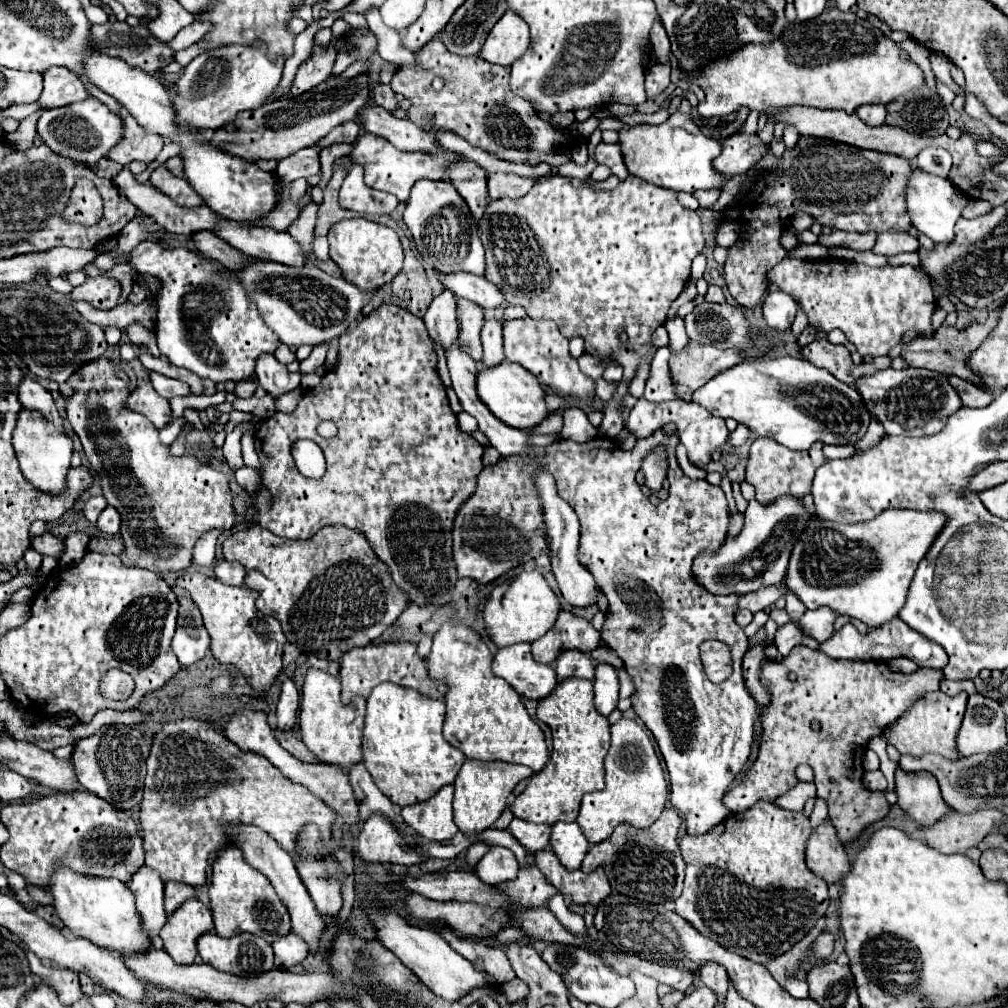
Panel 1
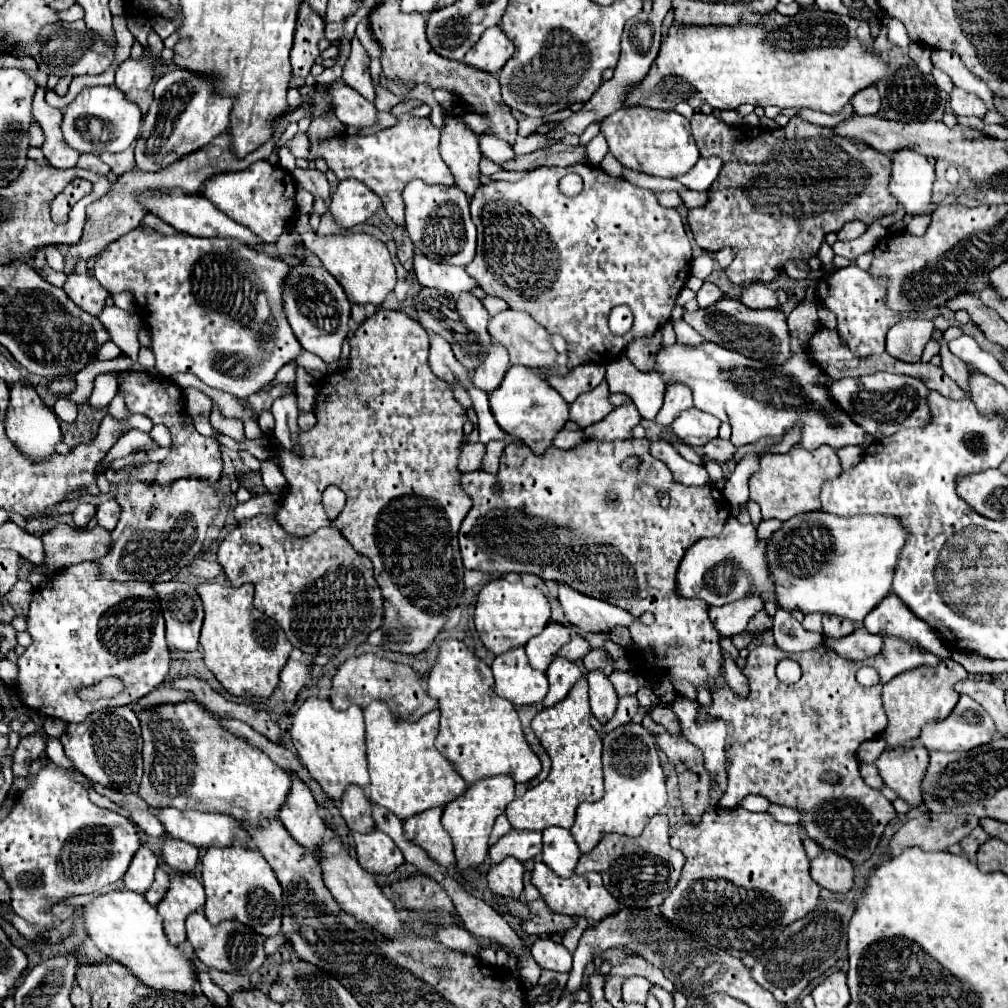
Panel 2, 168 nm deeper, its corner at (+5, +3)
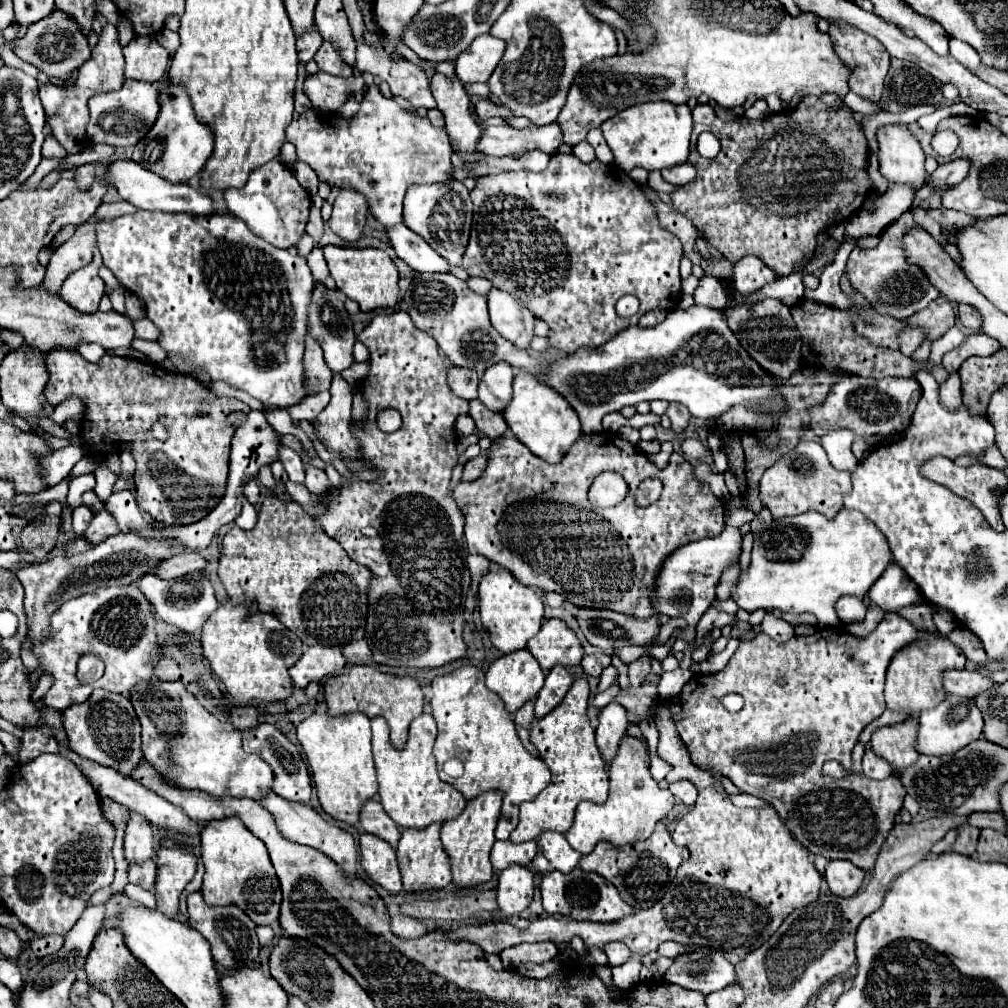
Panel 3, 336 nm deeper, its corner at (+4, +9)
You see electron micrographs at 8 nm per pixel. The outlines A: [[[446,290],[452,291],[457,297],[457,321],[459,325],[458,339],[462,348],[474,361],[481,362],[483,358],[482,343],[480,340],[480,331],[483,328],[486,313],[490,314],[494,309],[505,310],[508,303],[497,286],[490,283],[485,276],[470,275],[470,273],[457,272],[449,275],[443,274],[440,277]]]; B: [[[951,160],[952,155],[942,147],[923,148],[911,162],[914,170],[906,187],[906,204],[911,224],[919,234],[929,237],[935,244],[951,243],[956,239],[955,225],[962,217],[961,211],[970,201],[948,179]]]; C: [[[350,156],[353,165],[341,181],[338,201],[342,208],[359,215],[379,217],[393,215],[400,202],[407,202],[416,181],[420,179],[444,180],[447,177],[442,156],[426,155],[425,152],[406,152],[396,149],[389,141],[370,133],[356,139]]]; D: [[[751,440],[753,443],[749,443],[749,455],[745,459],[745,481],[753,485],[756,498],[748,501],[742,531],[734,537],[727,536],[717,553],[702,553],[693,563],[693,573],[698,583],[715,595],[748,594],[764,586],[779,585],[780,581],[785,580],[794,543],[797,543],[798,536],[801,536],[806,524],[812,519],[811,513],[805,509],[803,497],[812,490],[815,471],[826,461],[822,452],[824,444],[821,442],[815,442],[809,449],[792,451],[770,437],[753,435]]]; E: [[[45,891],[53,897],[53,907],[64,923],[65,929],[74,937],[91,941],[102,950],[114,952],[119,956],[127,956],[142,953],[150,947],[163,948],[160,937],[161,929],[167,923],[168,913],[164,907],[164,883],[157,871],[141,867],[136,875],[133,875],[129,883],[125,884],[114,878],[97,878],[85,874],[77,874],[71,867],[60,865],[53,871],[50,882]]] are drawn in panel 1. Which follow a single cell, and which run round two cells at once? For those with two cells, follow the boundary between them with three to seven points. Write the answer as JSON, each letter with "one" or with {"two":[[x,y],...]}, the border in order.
{"A":{"two":[[457,298],[466,298],[475,302],[485,313]]},"B":{"two":[[914,168],[931,174],[947,179]]},"C":{"two":[[353,163],[361,165],[363,180],[369,186],[390,192],[399,202]]},"D":{"two":[[756,498],[763,504],[770,502],[783,493],[789,493],[795,497],[802,498]]},"E":{"two":[[126,884],[134,896],[134,905],[140,919],[140,927],[149,939],[151,946]]}}

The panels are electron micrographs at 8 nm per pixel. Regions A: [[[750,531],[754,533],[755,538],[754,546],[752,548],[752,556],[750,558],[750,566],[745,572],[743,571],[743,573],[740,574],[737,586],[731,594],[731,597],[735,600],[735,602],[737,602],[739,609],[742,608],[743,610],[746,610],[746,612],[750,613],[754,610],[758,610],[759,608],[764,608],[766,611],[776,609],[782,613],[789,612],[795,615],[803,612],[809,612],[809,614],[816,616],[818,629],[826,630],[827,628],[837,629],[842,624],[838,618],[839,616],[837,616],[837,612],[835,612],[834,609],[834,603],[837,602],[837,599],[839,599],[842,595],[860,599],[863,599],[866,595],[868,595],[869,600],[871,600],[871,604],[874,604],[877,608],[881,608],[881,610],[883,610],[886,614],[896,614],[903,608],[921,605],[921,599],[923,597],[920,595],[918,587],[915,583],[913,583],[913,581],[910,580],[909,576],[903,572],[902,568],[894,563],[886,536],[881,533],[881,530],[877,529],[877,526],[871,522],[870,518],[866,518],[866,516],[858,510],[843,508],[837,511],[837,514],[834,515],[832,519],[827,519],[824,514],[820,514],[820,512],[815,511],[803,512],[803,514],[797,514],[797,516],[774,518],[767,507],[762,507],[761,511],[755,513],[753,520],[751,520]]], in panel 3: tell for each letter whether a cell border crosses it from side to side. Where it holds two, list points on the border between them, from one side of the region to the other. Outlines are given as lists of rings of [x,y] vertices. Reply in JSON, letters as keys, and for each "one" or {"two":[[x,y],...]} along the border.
{"A":{"two":[[893,563],[872,584],[867,592],[868,594]]}}

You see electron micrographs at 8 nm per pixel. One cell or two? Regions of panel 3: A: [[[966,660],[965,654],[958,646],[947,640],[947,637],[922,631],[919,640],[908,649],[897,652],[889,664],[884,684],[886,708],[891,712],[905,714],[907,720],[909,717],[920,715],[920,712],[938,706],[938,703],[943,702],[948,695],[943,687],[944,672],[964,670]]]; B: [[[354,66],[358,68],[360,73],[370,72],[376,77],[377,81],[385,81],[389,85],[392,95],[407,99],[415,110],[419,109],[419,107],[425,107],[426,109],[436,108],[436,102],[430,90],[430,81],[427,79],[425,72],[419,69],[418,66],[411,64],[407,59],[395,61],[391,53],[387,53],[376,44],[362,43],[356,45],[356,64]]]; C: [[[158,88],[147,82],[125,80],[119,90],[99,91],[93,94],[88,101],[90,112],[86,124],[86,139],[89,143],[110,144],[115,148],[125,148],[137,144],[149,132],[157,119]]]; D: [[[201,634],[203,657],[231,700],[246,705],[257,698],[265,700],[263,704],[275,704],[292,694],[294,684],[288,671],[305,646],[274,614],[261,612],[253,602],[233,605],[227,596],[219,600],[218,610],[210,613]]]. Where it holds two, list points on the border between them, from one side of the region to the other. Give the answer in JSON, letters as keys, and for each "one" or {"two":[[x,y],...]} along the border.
{"A":"one","B":"one","C":"one","D":"one"}

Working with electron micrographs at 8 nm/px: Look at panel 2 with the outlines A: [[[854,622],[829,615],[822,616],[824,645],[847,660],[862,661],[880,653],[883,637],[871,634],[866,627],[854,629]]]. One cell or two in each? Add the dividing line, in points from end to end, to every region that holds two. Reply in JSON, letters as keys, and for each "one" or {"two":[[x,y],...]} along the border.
{"A":{"two":[[854,631],[842,637],[825,637]]}}

